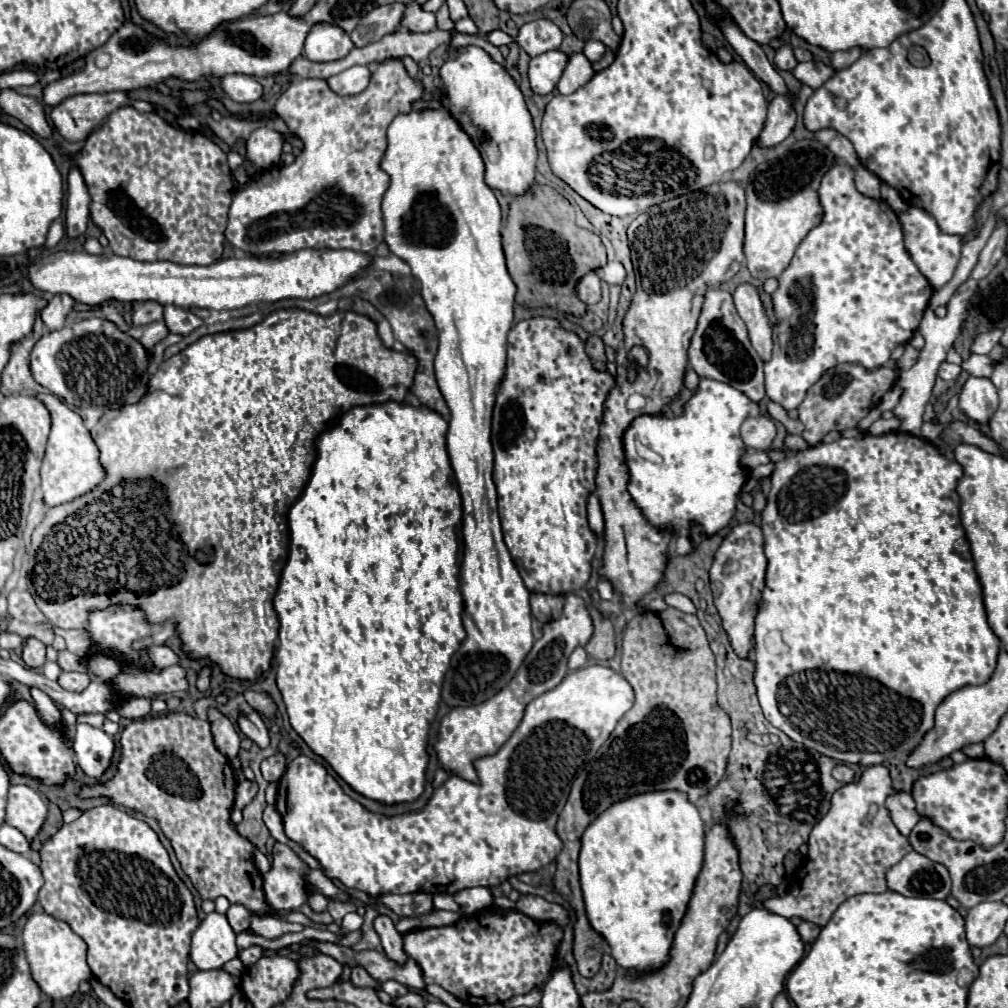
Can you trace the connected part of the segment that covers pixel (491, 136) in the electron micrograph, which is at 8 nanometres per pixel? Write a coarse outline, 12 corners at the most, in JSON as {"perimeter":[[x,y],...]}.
{"perimeter":[[482,48],[440,76],[450,112],[486,164],[484,182],[526,194],[536,176],[532,116]]}

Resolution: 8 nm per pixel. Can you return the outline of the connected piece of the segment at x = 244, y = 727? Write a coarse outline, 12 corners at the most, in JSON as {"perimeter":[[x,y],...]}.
{"perimeter":[[258,712],[240,716],[238,726],[254,744],[270,744],[268,728]]}

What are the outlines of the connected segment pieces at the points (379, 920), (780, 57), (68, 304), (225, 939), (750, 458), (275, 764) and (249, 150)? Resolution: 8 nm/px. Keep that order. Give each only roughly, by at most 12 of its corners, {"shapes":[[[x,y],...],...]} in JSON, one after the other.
{"shapes":[[[380,914],[374,930],[382,940],[386,956],[398,964],[406,962],[402,934],[394,922]],[[790,46],[776,50],[778,70],[794,70],[796,58]],[[56,294],[40,312],[48,330],[60,330],[72,310],[68,294]],[[210,912],[192,934],[190,960],[216,970],[236,954],[226,914]],[[747,448],[742,465],[753,469],[770,462],[763,451]],[[274,754],[262,762],[266,782],[278,782],[286,772],[286,756]],[[260,126],[246,140],[246,160],[258,168],[280,164],[286,140]]]}

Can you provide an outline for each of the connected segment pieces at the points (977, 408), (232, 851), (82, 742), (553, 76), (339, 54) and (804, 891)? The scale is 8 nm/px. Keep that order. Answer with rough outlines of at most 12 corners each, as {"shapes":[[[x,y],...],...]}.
{"shapes":[[[970,376],[960,408],[986,424],[998,410],[992,380]],[[208,720],[122,730],[106,796],[156,818],[204,900],[266,904]],[[78,724],[74,752],[86,776],[110,768],[116,744],[104,730]],[[550,50],[530,60],[532,90],[550,94],[568,56]],[[316,24],[304,42],[312,62],[332,62],[352,50],[336,24]],[[888,768],[832,794],[810,860],[764,906],[826,926],[912,850]]]}

